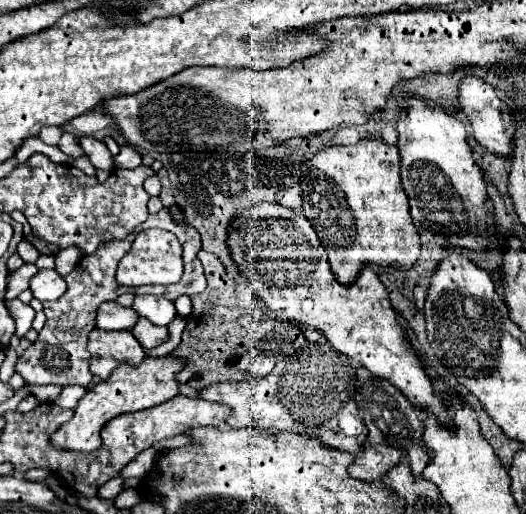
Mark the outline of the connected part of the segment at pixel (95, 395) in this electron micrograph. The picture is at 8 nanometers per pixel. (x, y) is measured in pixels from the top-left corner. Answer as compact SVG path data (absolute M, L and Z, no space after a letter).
M145 358L139 368L133 366L121 366L109 380L99 382L87 394L79 400L77 408L73 410L73 418L65 424L61 424L51 434L51 446L57 450L69 450L69 452L83 452L83 454L95 454L101 450L101 430L103 426L113 420L115 416L121 416L125 412L139 412L143 408L151 408L161 404L163 400L169 400L177 394L179 384L175 382L175 374L181 370L181 360L177 358Z

